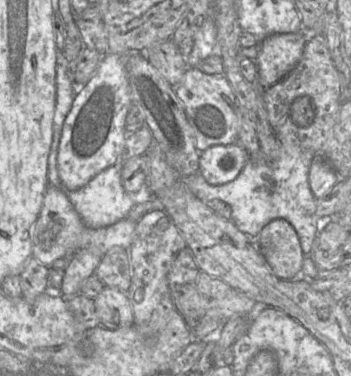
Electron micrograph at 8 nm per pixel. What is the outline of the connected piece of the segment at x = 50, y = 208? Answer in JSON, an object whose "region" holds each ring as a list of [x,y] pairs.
{"region":[[[49,185],[40,214],[31,228],[32,257],[41,264],[51,267],[57,259],[72,257],[82,249],[98,251],[98,255],[104,255],[115,246],[129,250],[136,223],[129,219],[122,219],[108,227],[90,228],[85,225],[62,188]]]}

